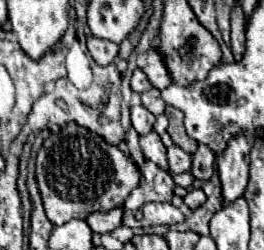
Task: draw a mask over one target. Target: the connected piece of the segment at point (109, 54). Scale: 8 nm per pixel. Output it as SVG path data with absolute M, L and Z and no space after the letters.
M89 36L87 38L87 48L93 56L93 60L99 64L99 66L107 66L111 64L115 58L117 58L117 50L119 46L111 40L101 40L101 38L95 38L95 36Z

